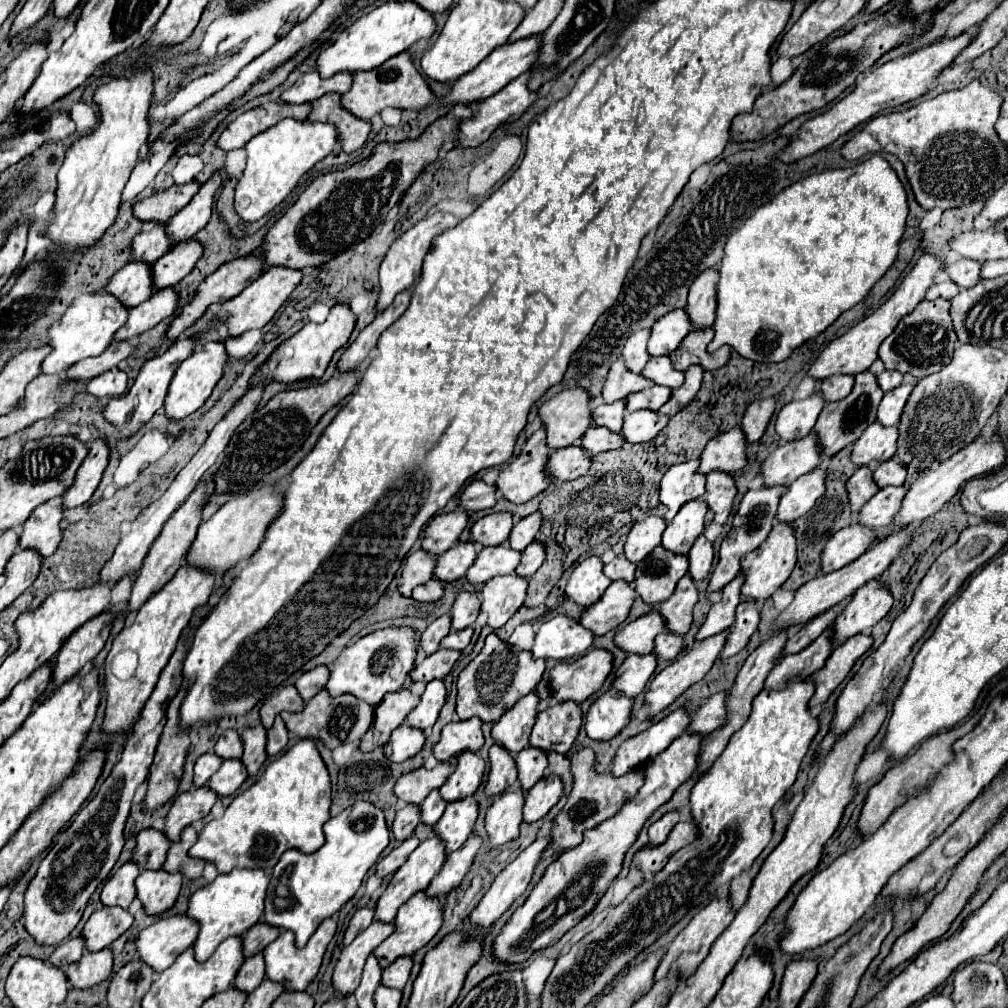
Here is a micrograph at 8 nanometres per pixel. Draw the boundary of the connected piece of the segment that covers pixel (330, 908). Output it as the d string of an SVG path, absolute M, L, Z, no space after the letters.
M364 800L330 818L328 824L324 824L324 834L326 844L312 854L304 854L296 848L284 852L280 862L274 866L268 886L264 922L292 930L300 948L310 940L324 918L334 916L358 892L362 878L390 844L390 830L384 812Z

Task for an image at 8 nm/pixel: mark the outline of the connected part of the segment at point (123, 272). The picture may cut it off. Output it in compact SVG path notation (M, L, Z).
M142 260L128 262L124 268L120 268L112 276L112 280L106 286L106 292L120 296L120 300L124 300L128 308L132 308L152 296L154 292L152 276L154 276L152 264L142 262Z

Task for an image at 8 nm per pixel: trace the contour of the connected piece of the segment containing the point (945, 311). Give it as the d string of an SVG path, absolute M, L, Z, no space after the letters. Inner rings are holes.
M936 298L936 300L922 300L910 314L906 314L896 330L880 344L880 360L884 362L884 366L888 370L900 370L900 372L908 372L916 378L924 378L928 374L940 372L940 368L944 368L952 356L956 346L960 346L952 318L950 318L950 302L944 298Z

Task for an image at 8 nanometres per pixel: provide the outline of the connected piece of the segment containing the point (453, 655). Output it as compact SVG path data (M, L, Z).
M440 648L434 654L426 656L420 664L416 664L416 668L410 672L410 678L414 682L422 680L422 682L430 682L436 678L444 678L446 674L450 674L452 666L456 664L456 660L460 658L460 650L446 650Z

